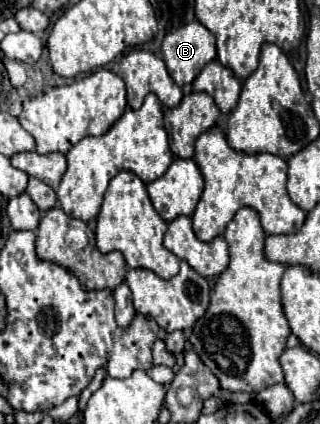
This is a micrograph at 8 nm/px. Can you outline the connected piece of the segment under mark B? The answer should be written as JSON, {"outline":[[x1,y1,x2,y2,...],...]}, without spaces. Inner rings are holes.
{"outline":[[198,21,188,23,188,25,184,25,184,27,176,29,174,33,168,33,164,37,164,41,162,41,162,59,168,67,170,77,176,81,176,85,178,87,188,87,198,77,198,73,204,69,204,65,208,65,210,61,216,59,216,39]]}

